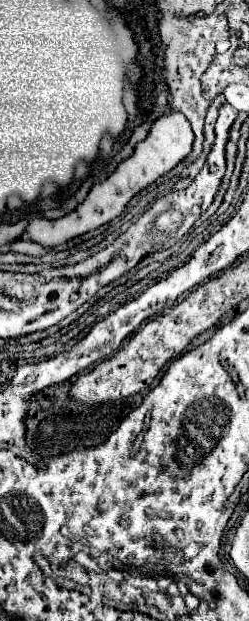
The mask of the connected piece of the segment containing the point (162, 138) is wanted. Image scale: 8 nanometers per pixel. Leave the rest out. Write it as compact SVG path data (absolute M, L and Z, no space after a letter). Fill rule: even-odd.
M171 111L171 113L157 117L153 127L149 129L149 135L145 137L145 141L137 143L133 155L127 157L125 161L121 161L117 165L117 169L105 181L95 183L91 187L89 195L85 197L85 201L81 205L77 205L75 211L63 215L61 219L33 219L27 227L27 231L23 233L23 239L31 239L31 241L37 241L39 245L53 247L53 245L61 245L73 237L79 237L87 231L93 231L93 229L109 223L125 209L125 205L129 203L129 199L133 195L137 195L141 189L149 187L161 175L171 171L177 163L181 163L191 153L191 145L193 145L193 131L183 113Z

